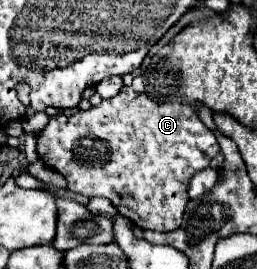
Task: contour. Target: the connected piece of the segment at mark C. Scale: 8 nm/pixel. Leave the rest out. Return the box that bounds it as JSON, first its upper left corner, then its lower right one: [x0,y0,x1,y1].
[38,87,220,231]

